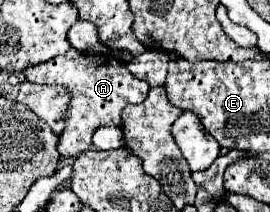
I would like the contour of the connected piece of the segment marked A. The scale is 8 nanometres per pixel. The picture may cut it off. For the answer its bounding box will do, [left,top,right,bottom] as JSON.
[26,49,150,157]

